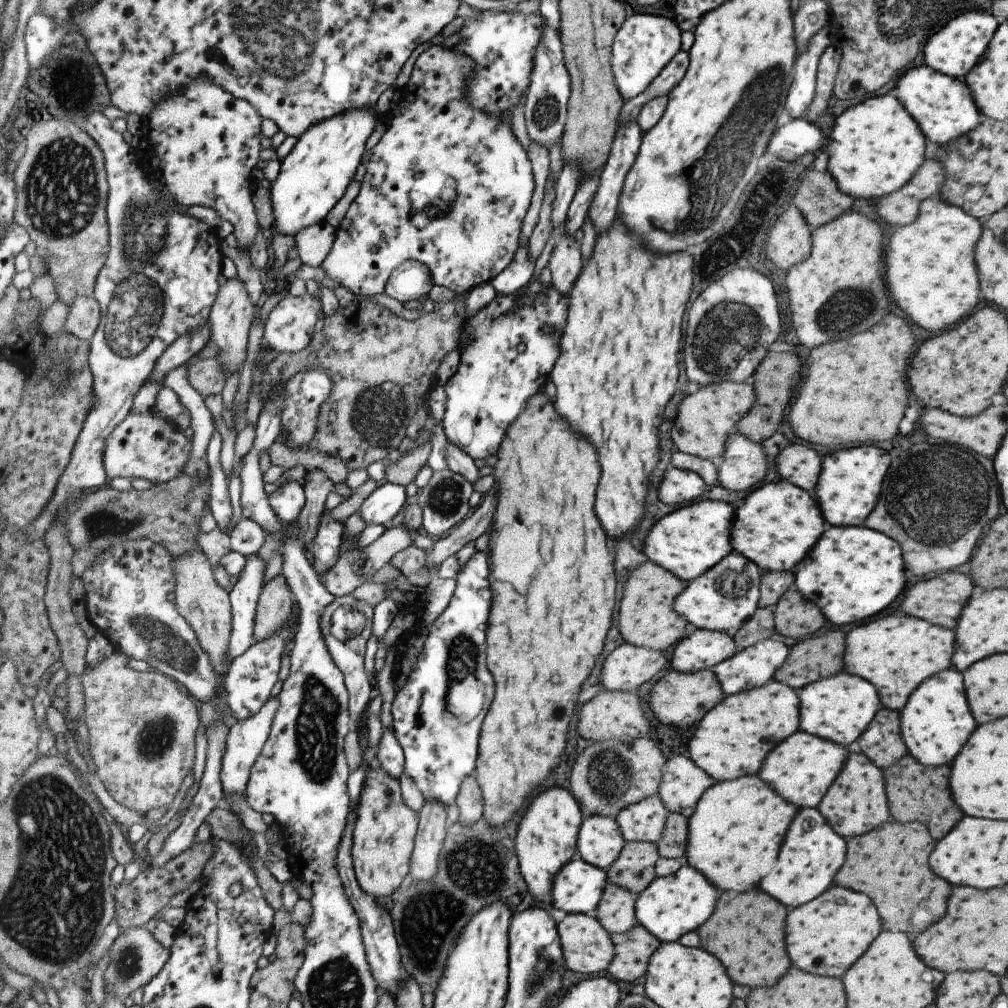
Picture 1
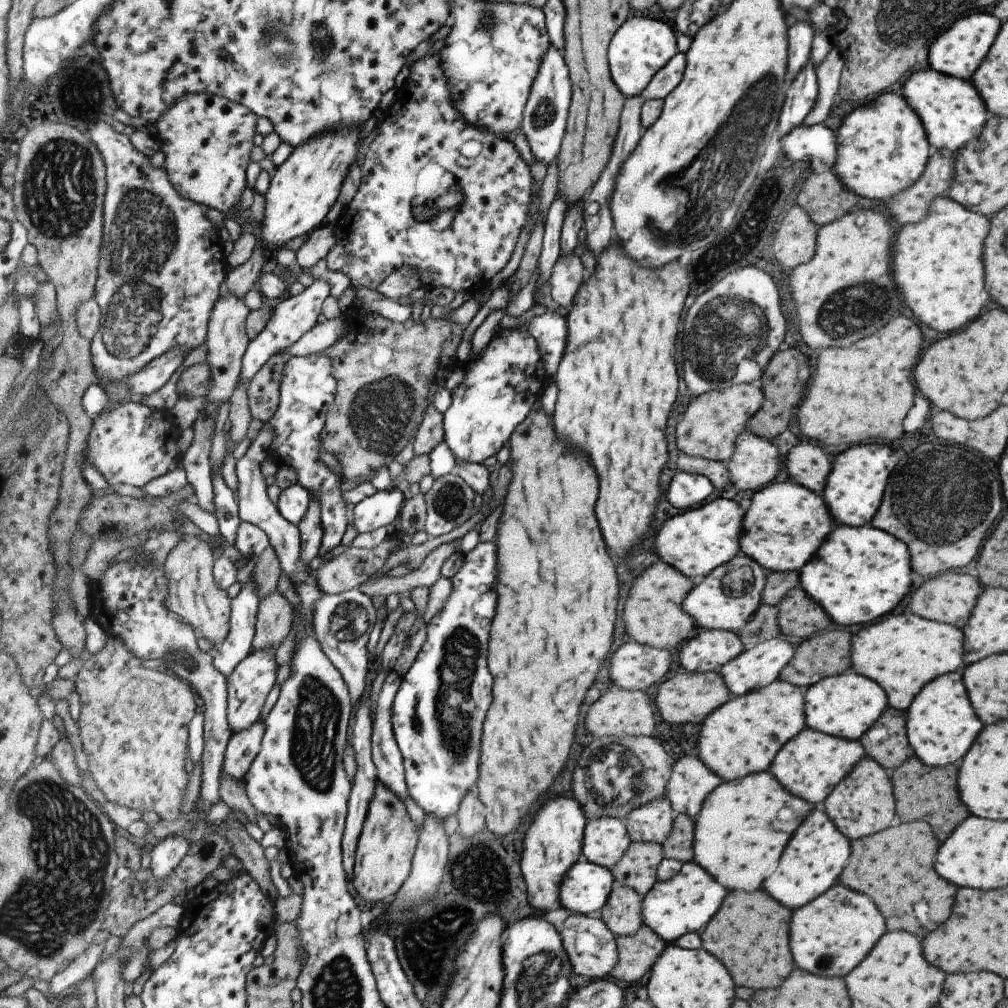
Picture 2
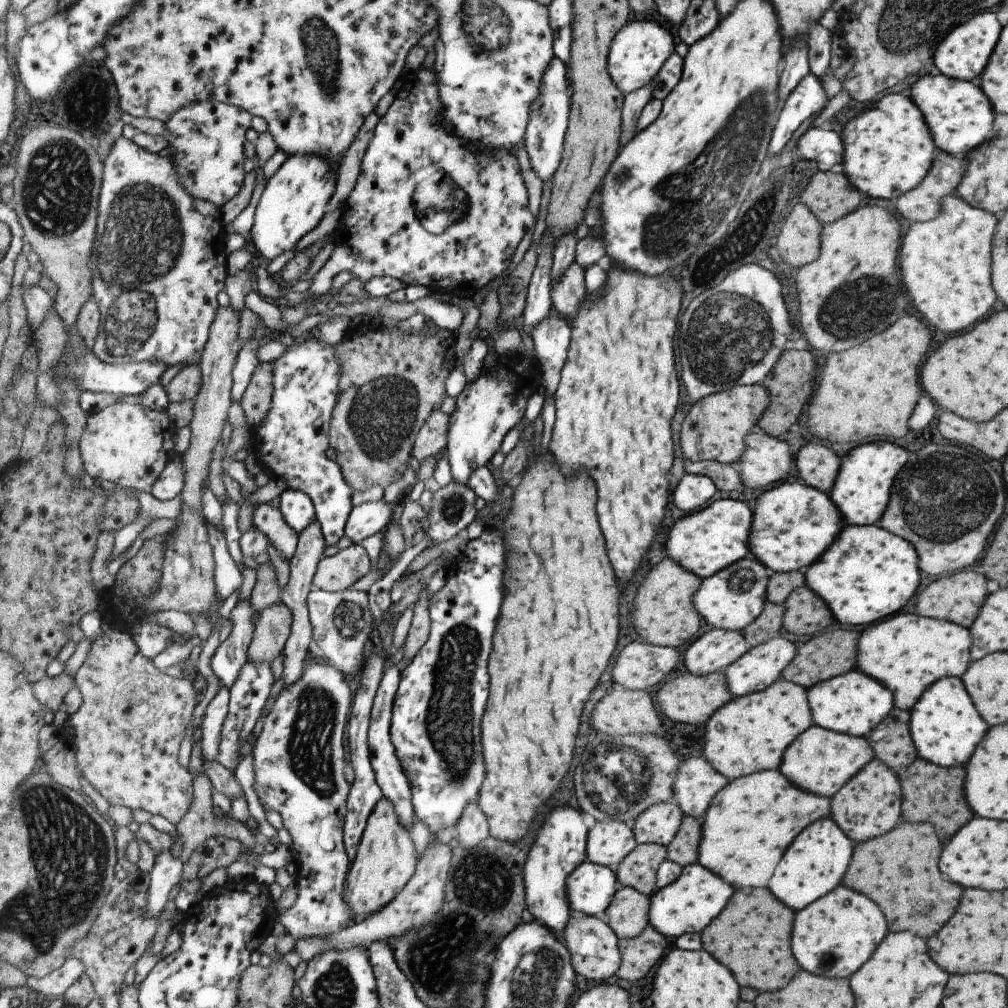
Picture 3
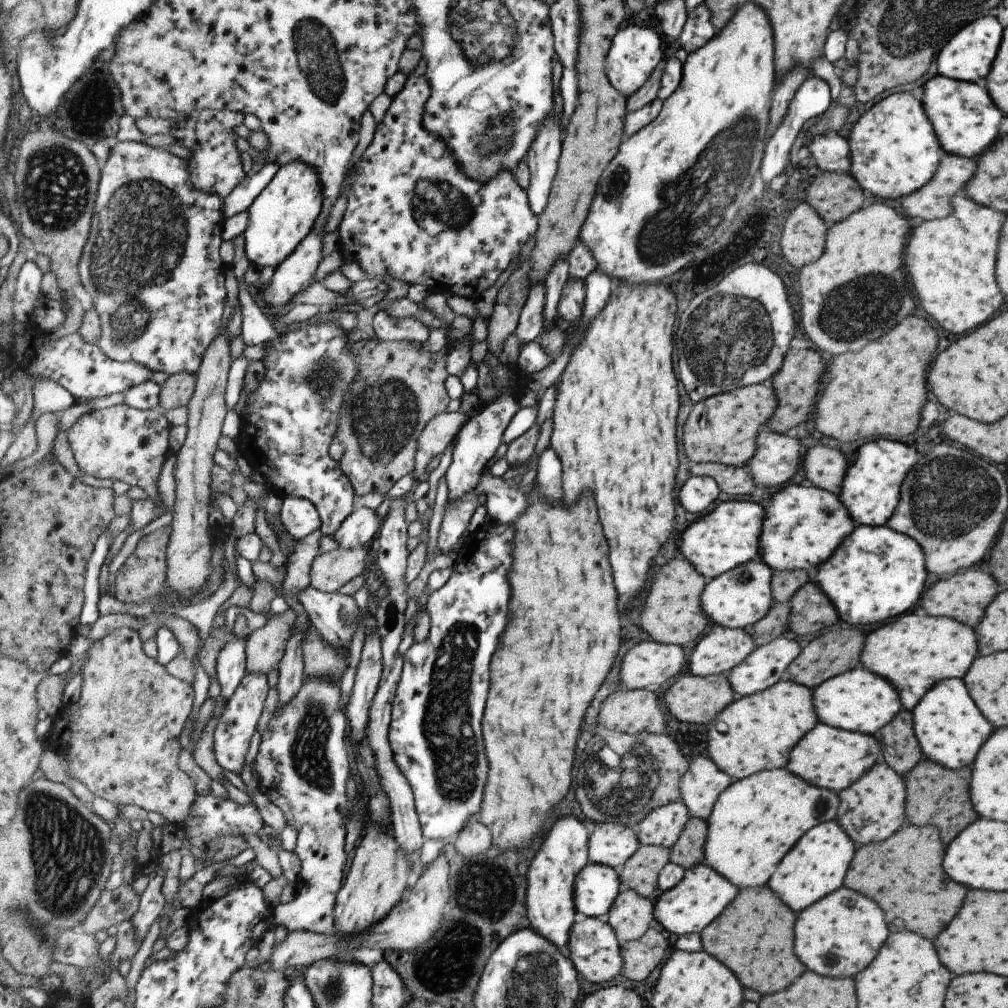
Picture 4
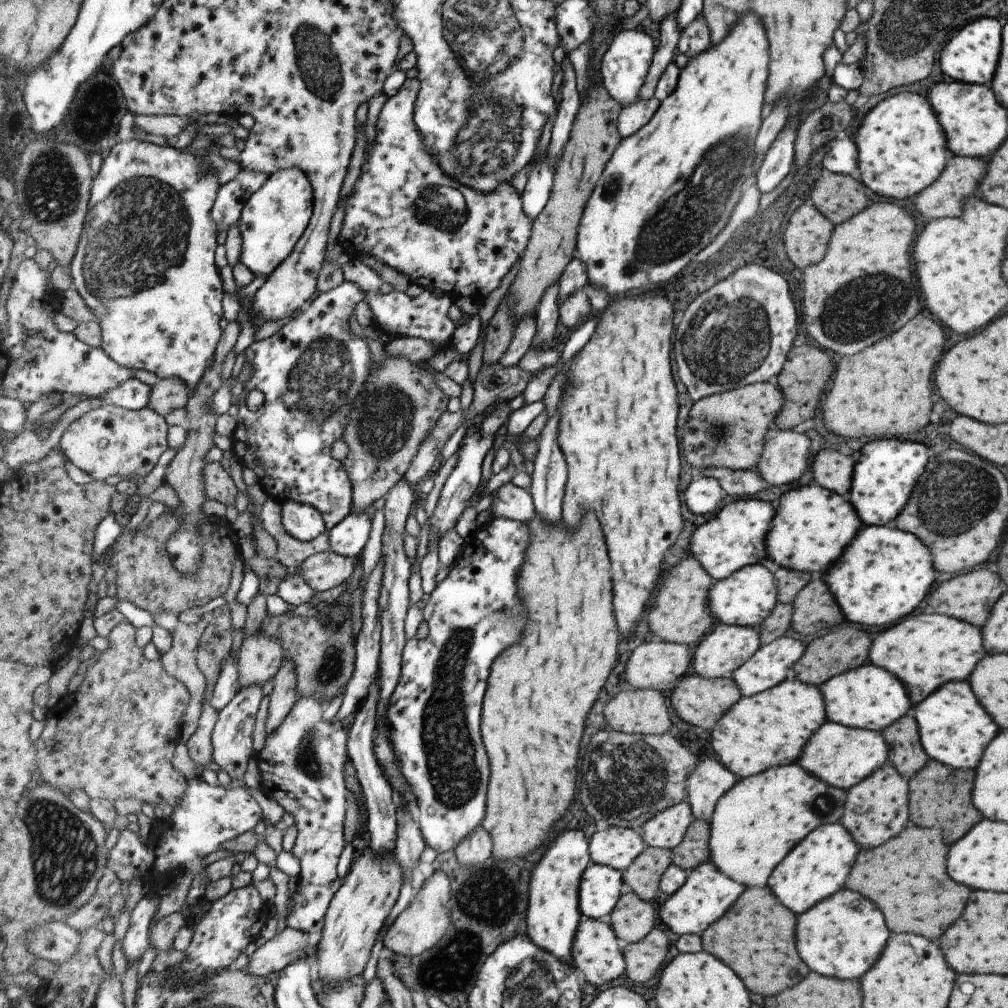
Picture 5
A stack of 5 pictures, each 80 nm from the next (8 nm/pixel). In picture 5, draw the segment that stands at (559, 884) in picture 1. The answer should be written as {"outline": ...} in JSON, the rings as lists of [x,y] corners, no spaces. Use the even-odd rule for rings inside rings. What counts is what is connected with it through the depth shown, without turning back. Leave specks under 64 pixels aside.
{"outline":[[[594,862],[583,875],[580,886],[579,904],[582,914],[589,919],[597,919],[613,913],[622,897],[623,883],[622,871]]]}

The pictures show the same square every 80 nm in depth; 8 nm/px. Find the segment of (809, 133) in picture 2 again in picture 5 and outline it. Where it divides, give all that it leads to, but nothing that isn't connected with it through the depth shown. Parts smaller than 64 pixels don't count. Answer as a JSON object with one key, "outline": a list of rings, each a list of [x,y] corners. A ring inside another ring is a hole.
{"outline":[[[850,136],[835,142],[829,140],[823,146],[825,150],[821,159],[823,170],[829,173],[855,176],[856,148]]]}

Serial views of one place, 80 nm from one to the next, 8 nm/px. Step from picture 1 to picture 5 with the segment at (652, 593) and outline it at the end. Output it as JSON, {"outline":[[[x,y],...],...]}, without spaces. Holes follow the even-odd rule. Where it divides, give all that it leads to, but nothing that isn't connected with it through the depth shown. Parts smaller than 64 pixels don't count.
{"outline":[[[698,558],[679,561],[677,566],[663,574],[660,591],[655,598],[655,606],[651,608],[651,612],[648,612],[651,632],[668,643],[689,646],[693,642],[699,642],[713,626],[710,590],[714,581]]]}

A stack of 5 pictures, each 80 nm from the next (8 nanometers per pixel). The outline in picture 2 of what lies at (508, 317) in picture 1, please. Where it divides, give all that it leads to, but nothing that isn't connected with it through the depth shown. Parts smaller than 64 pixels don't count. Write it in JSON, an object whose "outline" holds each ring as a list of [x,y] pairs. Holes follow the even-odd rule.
{"outline":[[[526,323],[521,328],[496,328],[482,353],[463,365],[464,379],[451,391],[452,403],[444,412],[444,437],[457,462],[485,462],[507,446],[511,435],[539,401],[547,382],[552,380],[541,362],[540,346]]]}

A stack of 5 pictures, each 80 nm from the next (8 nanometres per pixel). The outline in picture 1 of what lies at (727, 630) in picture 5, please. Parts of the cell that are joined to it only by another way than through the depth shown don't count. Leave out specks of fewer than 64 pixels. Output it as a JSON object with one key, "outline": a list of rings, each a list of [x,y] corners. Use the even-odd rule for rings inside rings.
{"outline":[[[696,628],[671,650],[672,668],[684,673],[713,670],[737,651],[733,637],[727,633]]]}

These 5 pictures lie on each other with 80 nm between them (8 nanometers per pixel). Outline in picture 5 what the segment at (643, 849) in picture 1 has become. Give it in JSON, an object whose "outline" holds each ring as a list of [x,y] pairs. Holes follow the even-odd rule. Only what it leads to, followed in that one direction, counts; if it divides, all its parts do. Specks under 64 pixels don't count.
{"outline":[[[649,847],[629,869],[622,871],[624,882],[642,899],[653,900],[659,894],[662,876],[674,863],[674,849]]]}

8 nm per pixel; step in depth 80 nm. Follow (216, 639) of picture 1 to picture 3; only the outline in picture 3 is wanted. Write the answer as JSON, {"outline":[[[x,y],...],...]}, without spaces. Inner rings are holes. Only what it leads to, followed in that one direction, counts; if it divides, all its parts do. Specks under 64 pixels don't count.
{"outline":[[[229,304],[228,307],[219,307],[214,324],[211,325],[210,340],[202,354],[201,368],[203,371],[202,389],[195,398],[195,414],[190,424],[192,443],[184,454],[186,468],[186,485],[181,496],[183,497],[184,512],[180,514],[180,523],[175,531],[178,537],[166,550],[164,567],[162,568],[162,582],[159,582],[158,591],[143,608],[149,612],[160,610],[179,610],[190,614],[191,617],[208,617],[213,626],[221,620],[221,606],[223,606],[216,589],[215,569],[216,560],[214,548],[209,538],[208,520],[204,516],[202,494],[209,478],[209,464],[213,460],[213,450],[221,438],[223,424],[228,421],[232,405],[232,388],[234,385],[233,369],[237,364],[239,353],[242,351],[239,338],[239,311]]]}

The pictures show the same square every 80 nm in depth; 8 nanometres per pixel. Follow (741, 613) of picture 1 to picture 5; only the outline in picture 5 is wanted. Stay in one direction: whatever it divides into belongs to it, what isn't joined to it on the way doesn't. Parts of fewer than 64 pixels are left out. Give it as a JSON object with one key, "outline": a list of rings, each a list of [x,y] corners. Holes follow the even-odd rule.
{"outline":[[[755,563],[739,569],[721,581],[714,581],[710,590],[710,609],[717,618],[717,623],[737,626],[758,627],[763,620],[770,616],[777,604],[777,583],[774,575],[762,566]]]}

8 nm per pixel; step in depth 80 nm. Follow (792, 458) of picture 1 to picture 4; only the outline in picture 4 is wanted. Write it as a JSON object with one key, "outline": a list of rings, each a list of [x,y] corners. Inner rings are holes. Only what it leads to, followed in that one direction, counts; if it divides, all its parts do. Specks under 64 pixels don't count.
{"outline":[[[813,446],[808,448],[800,463],[804,478],[813,486],[838,495],[845,474],[846,459],[839,454],[839,450],[828,446]]]}

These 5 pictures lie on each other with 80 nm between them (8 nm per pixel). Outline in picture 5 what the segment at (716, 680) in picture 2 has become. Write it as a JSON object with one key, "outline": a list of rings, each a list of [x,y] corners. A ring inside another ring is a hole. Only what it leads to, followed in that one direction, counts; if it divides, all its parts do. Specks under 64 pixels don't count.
{"outline":[[[694,672],[683,677],[679,686],[671,692],[671,702],[675,706],[676,714],[683,721],[701,728],[713,729],[719,722],[719,717],[729,710],[741,696],[735,682],[729,676],[708,679]]]}

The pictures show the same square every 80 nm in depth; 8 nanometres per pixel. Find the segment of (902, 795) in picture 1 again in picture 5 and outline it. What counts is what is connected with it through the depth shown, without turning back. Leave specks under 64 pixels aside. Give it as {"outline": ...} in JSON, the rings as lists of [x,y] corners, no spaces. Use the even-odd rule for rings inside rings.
{"outline":[[[928,759],[922,768],[907,780],[909,823],[918,827],[938,827],[941,836],[947,842],[951,840],[955,842],[982,819],[970,799],[973,779],[974,770],[952,769],[933,759]]]}

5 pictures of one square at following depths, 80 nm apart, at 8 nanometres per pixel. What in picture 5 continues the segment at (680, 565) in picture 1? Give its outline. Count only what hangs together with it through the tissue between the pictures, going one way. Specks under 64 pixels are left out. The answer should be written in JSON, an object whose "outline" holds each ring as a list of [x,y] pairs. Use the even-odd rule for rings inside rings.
{"outline":[[[733,498],[725,501],[712,519],[693,530],[688,548],[693,552],[693,557],[702,562],[703,568],[714,580],[721,581],[739,569],[766,558],[765,538],[773,518],[773,510],[765,501]]]}

